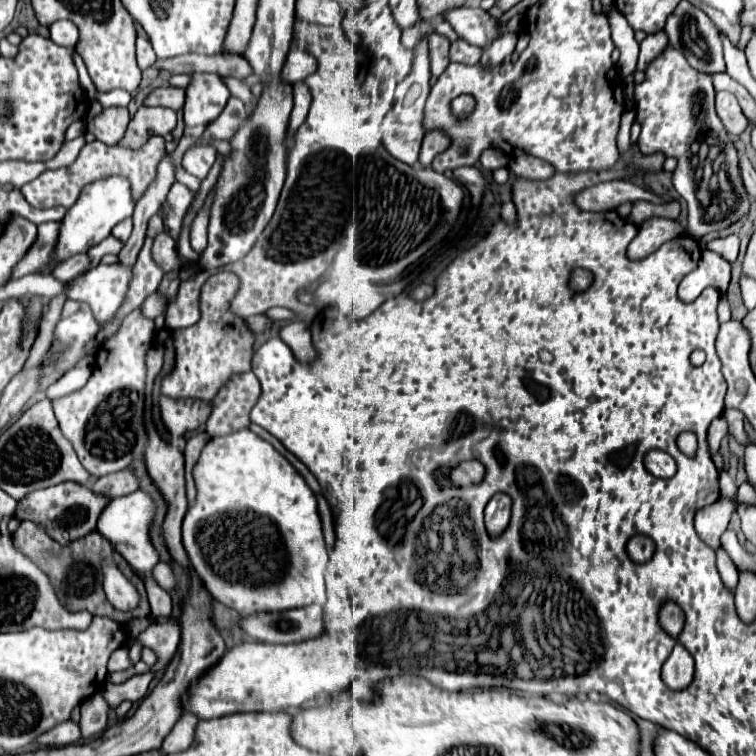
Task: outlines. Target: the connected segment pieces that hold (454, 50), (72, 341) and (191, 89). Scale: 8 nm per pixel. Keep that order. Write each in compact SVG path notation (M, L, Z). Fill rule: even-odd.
M459 39L455 43L451 43L451 61L457 61L457 63L465 63L465 65L475 65L479 63L479 57L481 57L483 49L481 47L471 47L467 41Z
M65 301L61 319L55 327L53 341L53 365L45 369L39 391L45 391L51 383L55 383L67 369L75 367L77 361L83 359L83 347L89 339L93 339L99 331L99 323L91 315L91 307L81 301Z
M191 73L191 83L185 89L185 125L193 127L199 123L211 123L225 109L231 93L217 73Z

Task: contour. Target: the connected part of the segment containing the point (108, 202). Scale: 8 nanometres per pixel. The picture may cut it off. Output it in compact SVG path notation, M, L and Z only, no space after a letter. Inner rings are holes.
M109 177L103 181L95 181L91 185L87 185L77 203L67 211L67 215L61 221L61 231L59 231L59 239L55 245L55 253L53 253L53 261L61 263L77 253L85 253L89 251L93 245L101 243L105 237L111 235L111 229L121 223L123 219L133 215L133 201L131 201L131 191L129 191L129 181L123 177Z

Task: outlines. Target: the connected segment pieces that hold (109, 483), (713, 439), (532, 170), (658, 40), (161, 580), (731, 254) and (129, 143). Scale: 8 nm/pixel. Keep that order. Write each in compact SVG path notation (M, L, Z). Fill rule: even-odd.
M117 471L117 473L109 473L105 477L95 479L89 489L93 493L115 499L115 497L123 497L137 491L137 487L139 487L139 481L131 471Z
M719 415L717 419L715 419L715 423L711 423L711 427L709 427L709 439L707 439L707 443L709 443L709 451L711 451L711 457L719 451L719 445L721 445L721 439L727 435L727 419L723 417L723 415Z
M531 155L511 159L509 169L513 171L515 177L527 177L527 179L549 179L555 173L555 169L551 169L551 165L547 165L547 161L535 159Z
M653 33L647 35L641 43L641 53L639 53L639 65L637 71L645 71L645 67L667 47L667 35L665 33Z
M157 563L157 565L151 569L151 577L153 577L153 581L155 581L159 587L163 587L163 589L167 589L167 591L175 589L175 585L177 585L175 573L171 571L171 565L169 565L169 563Z
M733 233L733 235L729 235L729 237L709 241L709 243L707 243L707 249L709 249L709 251L715 251L717 255L721 255L723 259L727 259L727 261L731 263L731 261L737 259L737 253L739 253L739 237Z
M139 107L137 113L131 117L121 141L117 145L129 147L129 149L139 149L141 145L147 143L149 137L161 135L165 137L175 129L177 115L171 109L163 107Z

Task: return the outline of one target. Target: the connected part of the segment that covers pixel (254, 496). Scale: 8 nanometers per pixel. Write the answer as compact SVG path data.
M249 429L225 437L213 437L193 467L197 499L183 519L185 551L211 595L243 615L287 611L315 601L313 583L307 577L307 561L325 551L317 501L295 467L273 445Z

